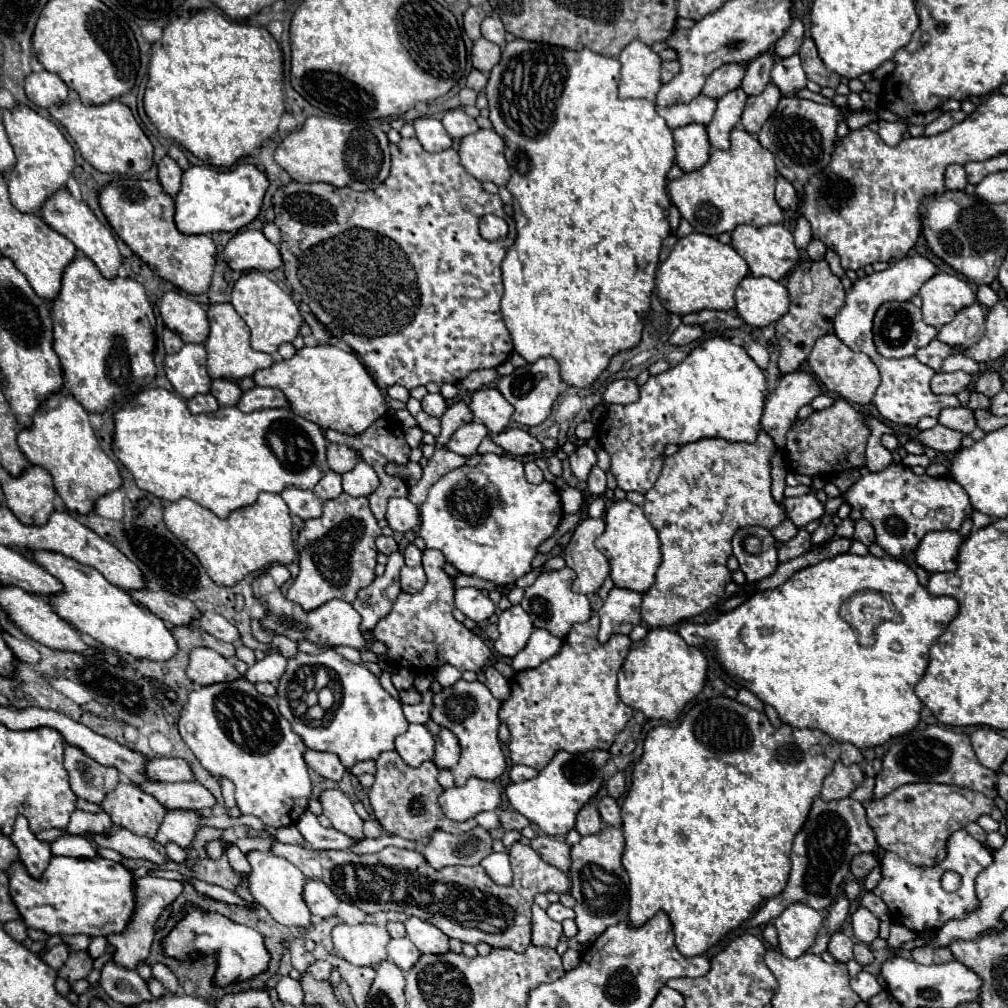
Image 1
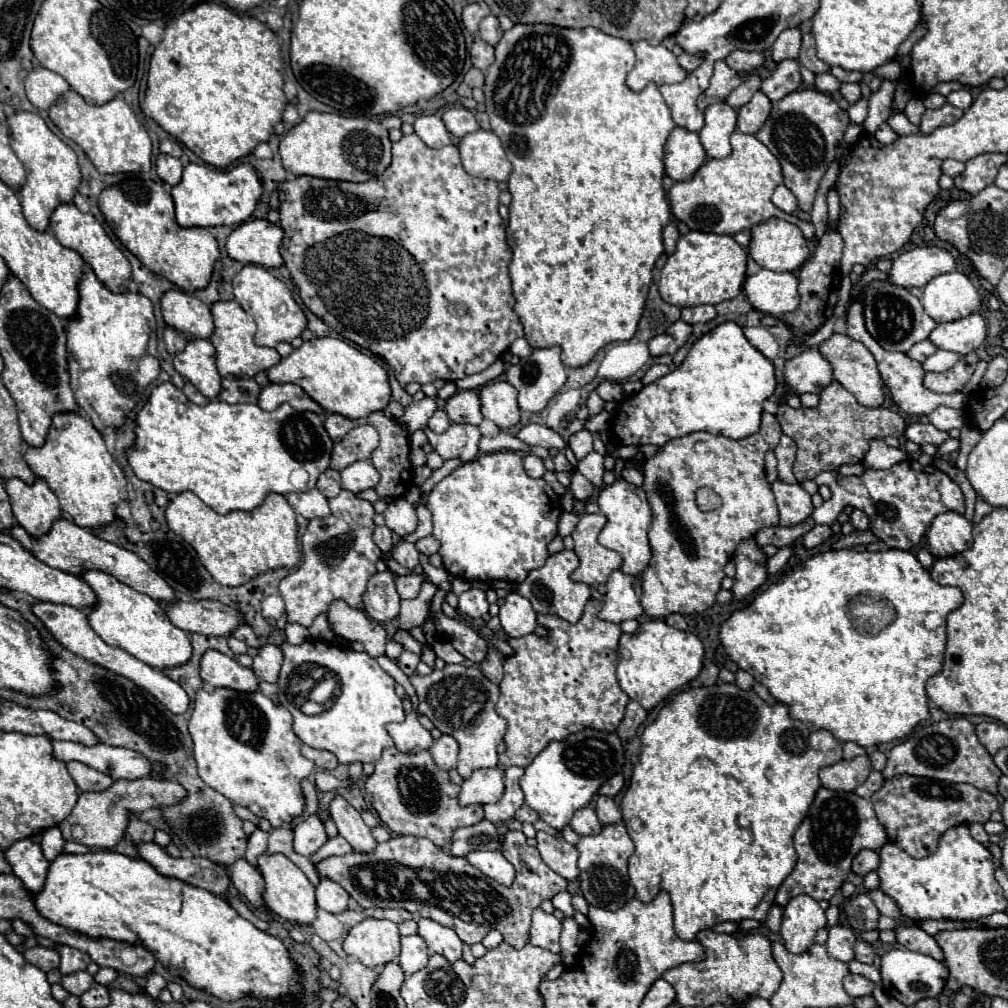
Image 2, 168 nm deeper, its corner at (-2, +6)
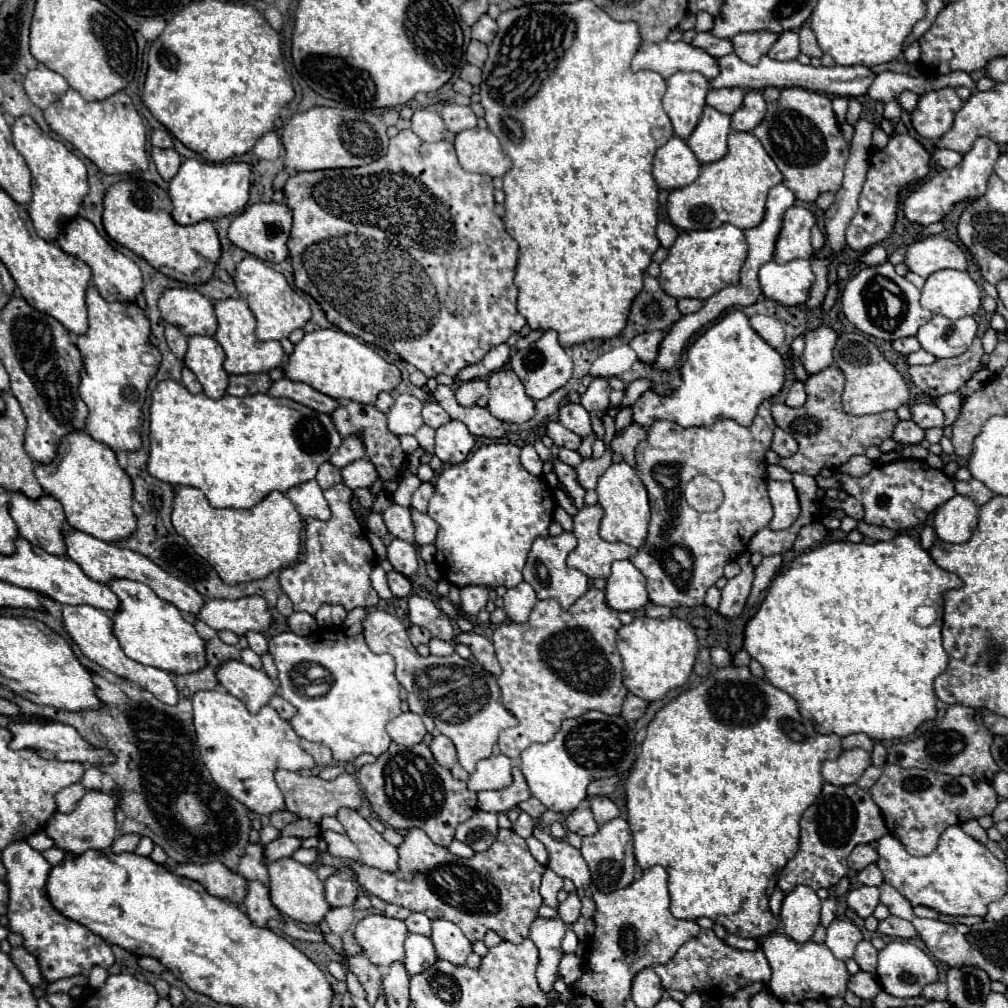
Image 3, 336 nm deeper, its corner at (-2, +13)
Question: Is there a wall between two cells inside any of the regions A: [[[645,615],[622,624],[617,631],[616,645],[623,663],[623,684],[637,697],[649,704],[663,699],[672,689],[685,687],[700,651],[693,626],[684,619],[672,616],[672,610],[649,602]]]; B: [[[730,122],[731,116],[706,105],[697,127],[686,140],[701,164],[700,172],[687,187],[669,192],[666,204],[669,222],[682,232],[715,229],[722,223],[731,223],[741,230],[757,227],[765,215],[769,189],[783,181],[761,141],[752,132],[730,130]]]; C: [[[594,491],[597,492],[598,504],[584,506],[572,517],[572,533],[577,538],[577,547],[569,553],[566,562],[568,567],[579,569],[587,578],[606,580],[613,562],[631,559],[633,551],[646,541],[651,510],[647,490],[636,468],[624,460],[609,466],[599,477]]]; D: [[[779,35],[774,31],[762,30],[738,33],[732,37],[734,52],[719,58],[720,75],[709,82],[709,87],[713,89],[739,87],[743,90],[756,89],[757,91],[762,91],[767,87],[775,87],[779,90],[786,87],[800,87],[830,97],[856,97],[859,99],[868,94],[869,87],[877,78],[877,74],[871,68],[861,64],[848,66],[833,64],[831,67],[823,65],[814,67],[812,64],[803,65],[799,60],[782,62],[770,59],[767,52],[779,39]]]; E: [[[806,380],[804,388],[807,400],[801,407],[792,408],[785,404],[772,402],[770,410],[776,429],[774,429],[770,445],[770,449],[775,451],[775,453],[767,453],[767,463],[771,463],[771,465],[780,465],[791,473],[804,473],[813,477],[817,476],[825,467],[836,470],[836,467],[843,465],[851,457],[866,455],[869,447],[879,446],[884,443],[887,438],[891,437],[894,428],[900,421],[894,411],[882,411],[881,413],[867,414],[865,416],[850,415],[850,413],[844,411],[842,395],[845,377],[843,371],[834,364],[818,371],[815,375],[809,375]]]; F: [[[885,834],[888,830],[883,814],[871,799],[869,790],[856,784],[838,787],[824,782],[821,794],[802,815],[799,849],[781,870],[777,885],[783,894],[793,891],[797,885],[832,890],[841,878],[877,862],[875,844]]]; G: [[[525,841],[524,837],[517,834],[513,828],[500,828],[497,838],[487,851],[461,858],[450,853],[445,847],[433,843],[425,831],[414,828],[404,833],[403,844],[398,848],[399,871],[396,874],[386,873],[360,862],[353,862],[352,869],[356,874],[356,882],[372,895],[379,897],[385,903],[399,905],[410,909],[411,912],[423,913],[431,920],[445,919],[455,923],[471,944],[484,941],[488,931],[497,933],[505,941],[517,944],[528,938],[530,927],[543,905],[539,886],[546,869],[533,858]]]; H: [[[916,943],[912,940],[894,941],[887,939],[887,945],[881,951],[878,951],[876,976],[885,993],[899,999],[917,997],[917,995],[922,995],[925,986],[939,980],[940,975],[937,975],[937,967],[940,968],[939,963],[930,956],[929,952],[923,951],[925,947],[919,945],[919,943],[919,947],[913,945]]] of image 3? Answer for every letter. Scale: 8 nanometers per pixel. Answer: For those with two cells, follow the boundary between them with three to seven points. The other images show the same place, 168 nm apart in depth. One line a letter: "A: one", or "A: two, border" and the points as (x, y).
A: two, border (645, 615), (652, 618), (667, 618), (671, 616)
B: two, border (730, 130), (726, 141), (726, 152), (717, 160), (701, 165)
C: two, border (598, 503), (603, 511), (599, 522), (598, 534), (607, 541), (625, 542), (633, 550)
D: two, border (733, 52), (750, 64), (757, 63), (766, 55)
E: two, border (776, 427), (786, 430), (793, 437), (797, 450), (787, 457), (774, 453)
F: two, border (874, 845), (872, 843), (860, 843), (848, 855), (846, 862), (851, 872)
G: one
H: one

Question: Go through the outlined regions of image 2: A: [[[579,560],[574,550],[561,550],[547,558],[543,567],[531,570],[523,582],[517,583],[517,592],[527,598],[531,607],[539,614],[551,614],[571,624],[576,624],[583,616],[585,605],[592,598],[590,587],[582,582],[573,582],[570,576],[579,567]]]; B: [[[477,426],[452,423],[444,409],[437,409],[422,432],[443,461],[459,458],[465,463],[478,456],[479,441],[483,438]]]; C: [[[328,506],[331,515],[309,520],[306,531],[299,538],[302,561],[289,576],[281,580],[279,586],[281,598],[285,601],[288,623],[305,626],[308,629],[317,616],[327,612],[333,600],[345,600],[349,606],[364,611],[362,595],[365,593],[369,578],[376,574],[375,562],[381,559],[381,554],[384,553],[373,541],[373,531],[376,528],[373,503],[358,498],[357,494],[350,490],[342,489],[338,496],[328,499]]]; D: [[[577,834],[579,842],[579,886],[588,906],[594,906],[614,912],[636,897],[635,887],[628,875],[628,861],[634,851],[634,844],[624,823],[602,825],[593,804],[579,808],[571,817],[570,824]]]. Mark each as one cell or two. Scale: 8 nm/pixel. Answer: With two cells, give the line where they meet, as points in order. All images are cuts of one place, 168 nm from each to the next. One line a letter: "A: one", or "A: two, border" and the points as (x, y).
A: one
B: two, border (451, 422), (440, 432), (426, 426)
C: one
D: two, border (602, 825), (597, 833), (580, 837)

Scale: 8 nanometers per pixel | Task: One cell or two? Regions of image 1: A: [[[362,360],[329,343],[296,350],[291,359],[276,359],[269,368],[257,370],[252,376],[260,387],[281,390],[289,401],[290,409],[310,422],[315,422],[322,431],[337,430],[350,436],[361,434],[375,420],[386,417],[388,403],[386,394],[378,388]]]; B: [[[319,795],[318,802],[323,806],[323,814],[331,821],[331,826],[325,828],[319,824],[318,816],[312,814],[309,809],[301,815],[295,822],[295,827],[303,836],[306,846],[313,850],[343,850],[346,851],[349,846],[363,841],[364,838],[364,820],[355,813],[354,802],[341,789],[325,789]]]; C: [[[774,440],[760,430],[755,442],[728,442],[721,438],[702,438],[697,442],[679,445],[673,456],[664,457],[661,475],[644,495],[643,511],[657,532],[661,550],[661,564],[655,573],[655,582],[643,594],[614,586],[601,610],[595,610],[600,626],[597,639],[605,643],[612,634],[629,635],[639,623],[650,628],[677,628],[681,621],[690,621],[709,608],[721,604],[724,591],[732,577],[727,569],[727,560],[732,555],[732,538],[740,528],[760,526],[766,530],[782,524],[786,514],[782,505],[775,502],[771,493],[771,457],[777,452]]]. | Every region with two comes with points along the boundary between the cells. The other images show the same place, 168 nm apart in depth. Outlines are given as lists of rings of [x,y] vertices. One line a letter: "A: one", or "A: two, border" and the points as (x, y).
A: one
B: two, border (332, 827), (345, 834), (357, 841)
C: two, border (642, 594), (640, 604), (640, 618), (642, 622)

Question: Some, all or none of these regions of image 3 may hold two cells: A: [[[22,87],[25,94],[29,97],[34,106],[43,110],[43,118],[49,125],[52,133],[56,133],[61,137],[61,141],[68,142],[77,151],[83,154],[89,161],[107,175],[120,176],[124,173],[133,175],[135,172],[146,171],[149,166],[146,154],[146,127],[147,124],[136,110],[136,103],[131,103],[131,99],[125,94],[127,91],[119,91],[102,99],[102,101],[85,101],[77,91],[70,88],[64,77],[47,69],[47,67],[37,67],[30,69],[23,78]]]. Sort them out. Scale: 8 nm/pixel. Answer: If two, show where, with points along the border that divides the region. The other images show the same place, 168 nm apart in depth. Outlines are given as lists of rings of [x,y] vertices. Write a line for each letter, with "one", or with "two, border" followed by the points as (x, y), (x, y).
A: two, border (69, 87), (58, 99), (43, 110)

